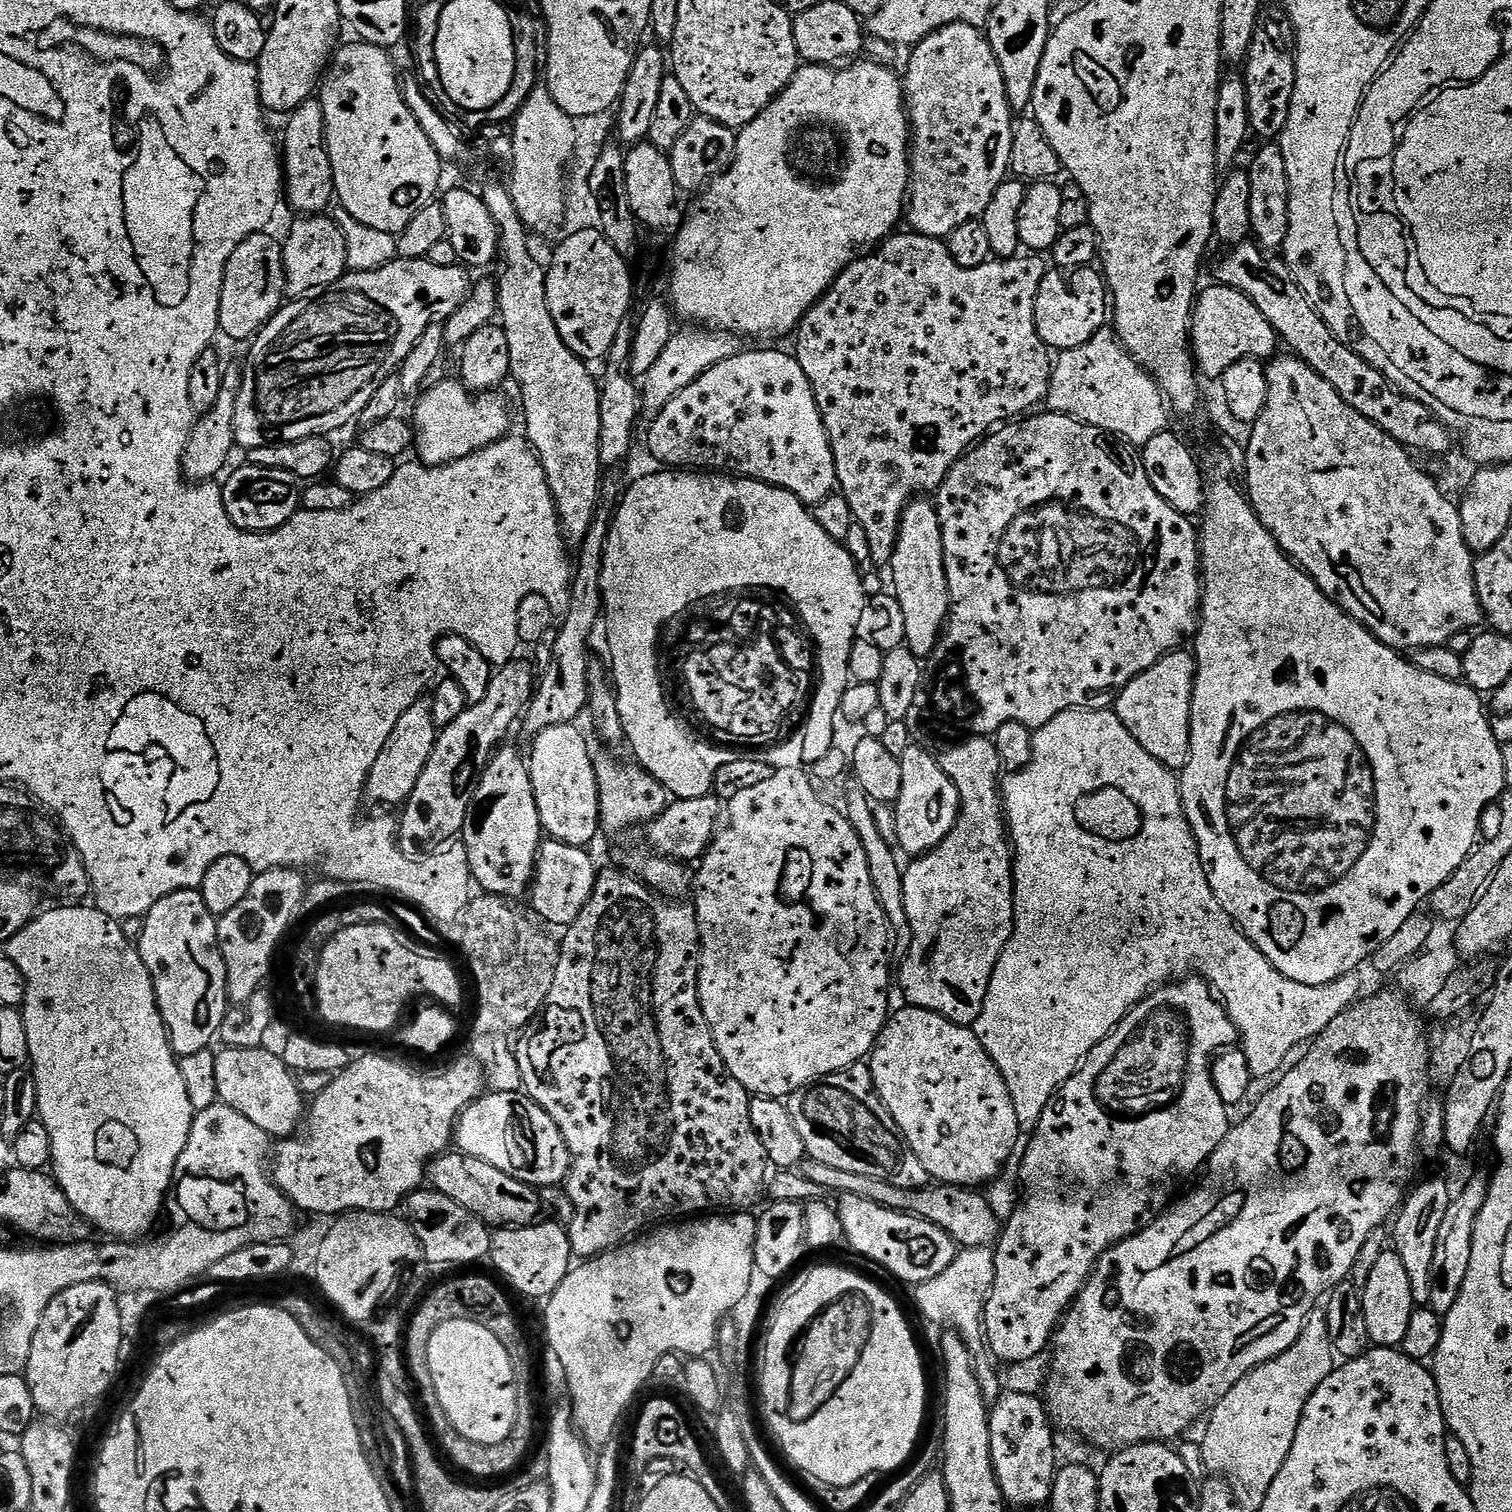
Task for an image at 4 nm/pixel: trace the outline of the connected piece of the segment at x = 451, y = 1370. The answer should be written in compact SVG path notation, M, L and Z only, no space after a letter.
M476 1318L451 1320L434 1334L428 1343L428 1367L434 1378L438 1402L448 1423L470 1442L500 1444L510 1438L518 1414L514 1371L505 1347L492 1335L484 1322Z

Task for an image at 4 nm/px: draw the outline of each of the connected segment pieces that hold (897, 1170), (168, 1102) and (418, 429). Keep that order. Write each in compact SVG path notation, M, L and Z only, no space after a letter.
M867 1063L851 1064L841 1072L819 1077L792 1093L787 1097L786 1103L790 1118L794 1118L794 1126L798 1126L798 1134L802 1134L804 1151L811 1159L826 1162L826 1166L834 1166L837 1170L850 1170L850 1174L866 1174L866 1178L890 1182L890 1186L917 1190L929 1187L929 1174L910 1150L890 1110L886 1110L882 1098L876 1093L872 1069Z
M94 906L52 908L49 912L43 912L41 911L21 932L14 934L12 939L7 941L6 954L15 962L18 970L22 970L28 983L22 1015L26 1026L30 1071L38 1086L36 1111L38 1118L46 1126L46 1134L50 1134L52 1139L50 1172L56 1185L62 1190L62 1194L66 1194L70 1206L74 1206L77 1214L83 1220L88 1221L97 1233L105 1232L108 1235L105 1237L132 1242L137 1238L147 1237L161 1219L164 1202L173 1185L174 1166L178 1162L182 1150L186 1150L186 1142L190 1138L194 1111L186 1092L185 1079L182 1078L182 1072L179 1070L180 1061L176 1053L172 1051L172 1045L168 1038L168 1027L164 1025L164 1019L158 1010L150 970L146 970L146 962L142 962L139 947L133 941L128 940L123 933L121 921L112 920Z
M456 378L440 380L433 388L425 387L419 393L416 413L410 416L414 425L414 452L420 455L417 456L419 463L437 468L488 448L509 435L512 416L507 402L498 393L496 390L475 393Z

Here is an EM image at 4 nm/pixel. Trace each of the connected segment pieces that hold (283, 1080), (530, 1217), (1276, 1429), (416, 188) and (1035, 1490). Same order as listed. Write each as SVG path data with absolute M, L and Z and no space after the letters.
M224 1046L220 1050L215 1053L214 1062L219 1103L238 1110L242 1118L250 1118L270 1138L293 1135L305 1119L306 1097L300 1093L297 1077L286 1066L283 1055L275 1056L268 1046L252 1049Z
M449 1150L436 1157L428 1165L426 1180L435 1191L454 1198L458 1206L466 1206L470 1214L483 1220L489 1226L523 1226L537 1223L539 1212L542 1212L540 1193L531 1184L523 1184L502 1170L494 1170L478 1158L470 1158L465 1152Z
M1313 1310L1304 1322L1302 1334L1298 1334L1298 1342L1290 1350L1246 1374L1212 1409L1200 1444L1200 1460L1212 1471L1209 1473L1227 1478L1253 1502L1263 1500L1270 1490L1270 1482L1278 1478L1290 1446L1294 1446L1294 1434L1306 1402L1332 1373L1333 1367L1328 1317L1323 1311Z
M355 43L336 48L318 88L324 115L324 141L328 143L328 157L336 187L334 196L338 204L340 200L339 207L358 218L358 222L374 226L374 230L398 234L410 218L422 210L422 206L437 199L441 191L442 157L434 150L430 138L426 138L426 130L418 126L418 118L414 118L406 106L404 94L400 91L398 68L388 57L389 49L379 44Z
M1005 1391L988 1413L990 1454L998 1486L1005 1501L1020 1508L1047 1505L1052 1498L1052 1487L1058 1471L1056 1440L1052 1437L1053 1421L1045 1401L1036 1396L1028 1392Z

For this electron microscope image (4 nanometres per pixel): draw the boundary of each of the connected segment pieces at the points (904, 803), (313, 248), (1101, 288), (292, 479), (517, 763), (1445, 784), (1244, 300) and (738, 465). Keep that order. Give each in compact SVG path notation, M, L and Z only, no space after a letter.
M912 743L906 754L900 757L902 766L902 794L898 794L895 802L896 844L905 857L915 858L924 855L931 848L937 848L950 834L960 815L960 795L954 782L942 770L939 759L931 756L919 743Z
M324 214L305 215L289 230L288 237L283 237L284 282L289 297L304 298L317 290L327 290L349 271L346 238L342 238L342 230L335 219L326 217Z
M1085 266L1075 269L1071 274L1061 274L1056 270L1045 271L1038 286L1034 318L1038 334L1049 349L1068 352L1074 347L1082 346L1109 323L1108 285L1103 275L1094 269L1095 267Z
M247 462L241 464L241 468L233 467L227 473L228 481L222 484L226 514L230 514L230 522L234 522L234 526L247 532L272 532L275 528L281 528L293 514L301 511L302 484L293 472Z
M508 747L497 748L492 761L480 775L480 784L474 790L474 798L466 814L462 843L468 852L473 881L481 884L485 893L513 898L529 891L532 873L536 870L536 852L542 843L542 829L538 818L538 802L534 798L532 779L528 773L528 761L523 755L520 757L518 749Z
M1228 480L1218 481L1213 488L1211 485L1206 492L1204 509L1202 511L1203 518L1204 525L1201 523L1198 528L1202 595L1200 598L1198 631L1194 637L1194 643L1196 643L1196 648L1194 647L1196 681L1192 687L1192 707L1188 716L1190 746L1188 747L1188 758L1182 764L1184 773L1181 771L1178 776L1182 806L1184 807L1186 818L1192 827L1192 833L1196 836L1196 845L1200 851L1202 866L1206 870L1206 878L1210 882L1210 890L1214 890L1214 898L1218 898L1218 902L1222 902L1222 910L1226 910L1226 914L1232 916L1232 921L1247 934L1250 942L1254 942L1254 946L1258 946L1262 950L1262 954L1283 976L1290 978L1294 982L1302 982L1306 986L1322 986L1323 984L1334 982L1343 976L1355 973L1357 971L1356 967L1363 960L1365 963L1372 953L1378 950L1384 942L1389 941L1401 929L1405 920L1410 918L1412 913L1421 907L1422 902L1427 901L1434 890L1438 890L1438 886L1442 886L1442 882L1446 882L1446 878L1450 878L1454 874L1454 870L1458 870L1458 866L1462 866L1464 859L1472 853L1473 848L1477 847L1478 839L1476 840L1476 835L1480 832L1480 815L1487 810L1488 804L1495 805L1506 791L1504 763L1502 762L1502 744L1501 741L1496 741L1496 736L1492 733L1491 722L1493 723L1493 721L1486 711L1486 704L1482 699L1481 693L1478 692L1475 696L1472 696L1470 694L1472 688L1469 684L1458 680L1438 678L1438 674L1426 674L1422 669L1416 667L1411 659L1403 660L1400 657L1403 655L1397 649L1386 646L1369 628L1362 626L1352 616L1347 616L1330 597L1322 594L1322 590L1316 585L1314 578L1310 578L1310 574L1302 571L1280 549L1278 542L1270 534L1270 530L1266 530L1266 526L1262 526L1258 514L1252 508L1252 505L1248 503L1248 497L1243 487L1235 488Z
M1221 283L1215 287L1199 293L1190 333L1190 347L1199 371L1203 375L1205 372L1212 382L1219 381L1234 362L1251 359L1264 362L1278 352L1276 331L1266 318L1262 318L1262 310L1258 310L1258 306L1254 306L1254 302L1250 302L1250 298L1237 288L1227 288Z
M740 350L735 356L718 362L710 370L703 372L698 379L690 382L678 394L666 402L661 412L655 413L652 425L648 428L648 452L656 460L661 460L661 465L671 466L676 470L719 470L724 474L731 474L736 478L760 480L763 484L773 484L775 488L784 488L790 494L794 494L809 506L815 506L822 498L833 495L837 491L836 467L834 466L834 454L828 441L828 431L824 425L824 415L818 410L818 402L814 398L814 390L811 382L806 378L802 366L796 361L795 355L784 352L745 352Z

